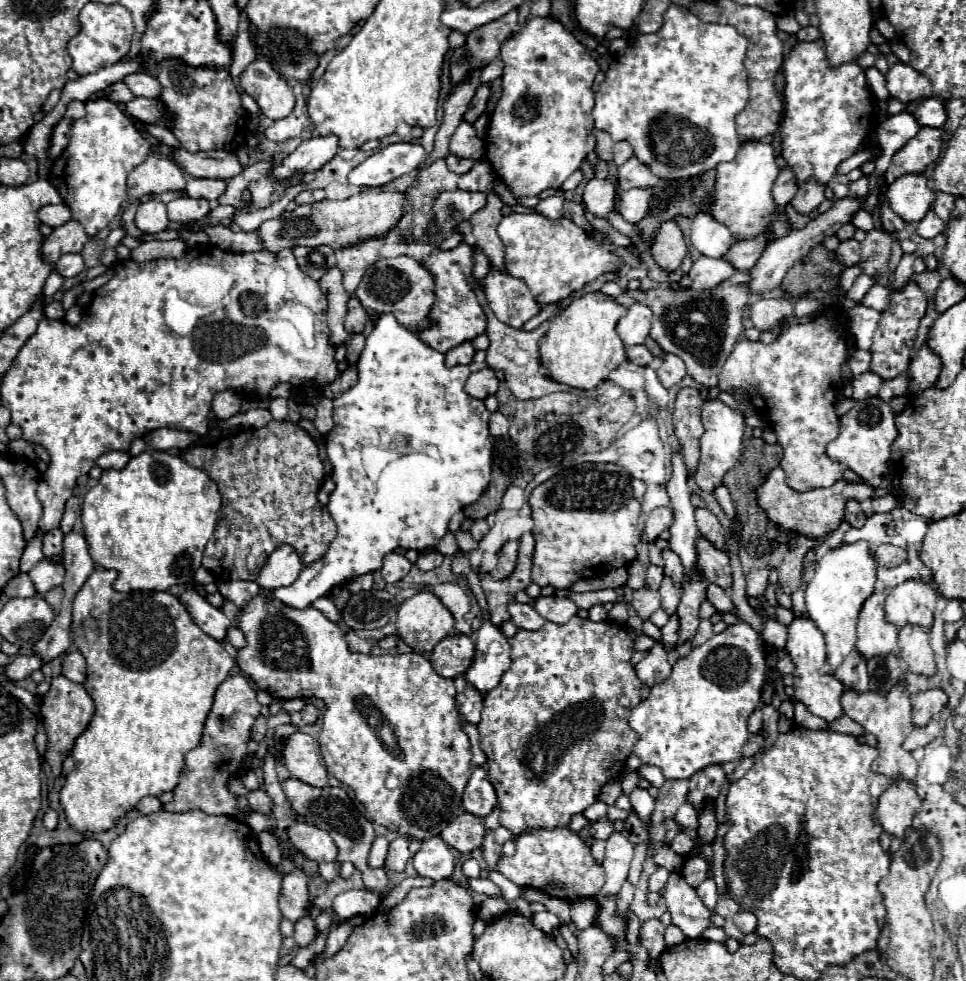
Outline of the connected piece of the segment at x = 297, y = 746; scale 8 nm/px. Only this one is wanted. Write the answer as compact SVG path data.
M296 731L284 739L282 763L294 779L314 787L324 787L328 783L326 765L320 761L318 741L302 731Z

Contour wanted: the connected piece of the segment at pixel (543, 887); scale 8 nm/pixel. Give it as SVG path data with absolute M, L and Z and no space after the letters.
M568 827L534 829L514 839L516 839L516 853L498 863L498 871L504 877L508 877L512 883L516 883L522 889L538 889L548 897L558 897L564 901L596 897L600 911L594 925L598 925L602 931L608 931L608 935L616 935L616 939L624 941L626 921L618 913L616 895L604 897L600 893L604 885L604 867L594 861L588 843L578 833L570 831Z

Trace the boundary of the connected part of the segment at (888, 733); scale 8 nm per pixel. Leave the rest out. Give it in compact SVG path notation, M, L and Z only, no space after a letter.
M896 685L888 695L880 695L880 693L872 693L872 691L866 691L866 693L858 693L858 691L846 691L842 695L842 707L844 707L844 713L854 719L856 723L860 723L866 733L872 733L876 739L878 739L878 751L880 751L880 757L872 763L872 769L876 773L882 773L890 779L904 779L904 781L910 781L914 783L916 779L916 769L918 769L918 763L914 761L914 757L902 747L904 739L908 737L908 733L914 729L912 725L912 715L910 715L910 697L904 693L904 685Z

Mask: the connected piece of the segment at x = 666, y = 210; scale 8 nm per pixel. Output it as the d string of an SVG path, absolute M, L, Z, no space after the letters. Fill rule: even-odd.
M706 171L702 177L692 179L660 179L652 189L650 207L656 207L654 213L648 213L636 229L640 229L646 237L646 243L652 243L652 231L662 221L674 219L676 213L692 217L698 211L710 213L710 193L714 187L714 171Z

